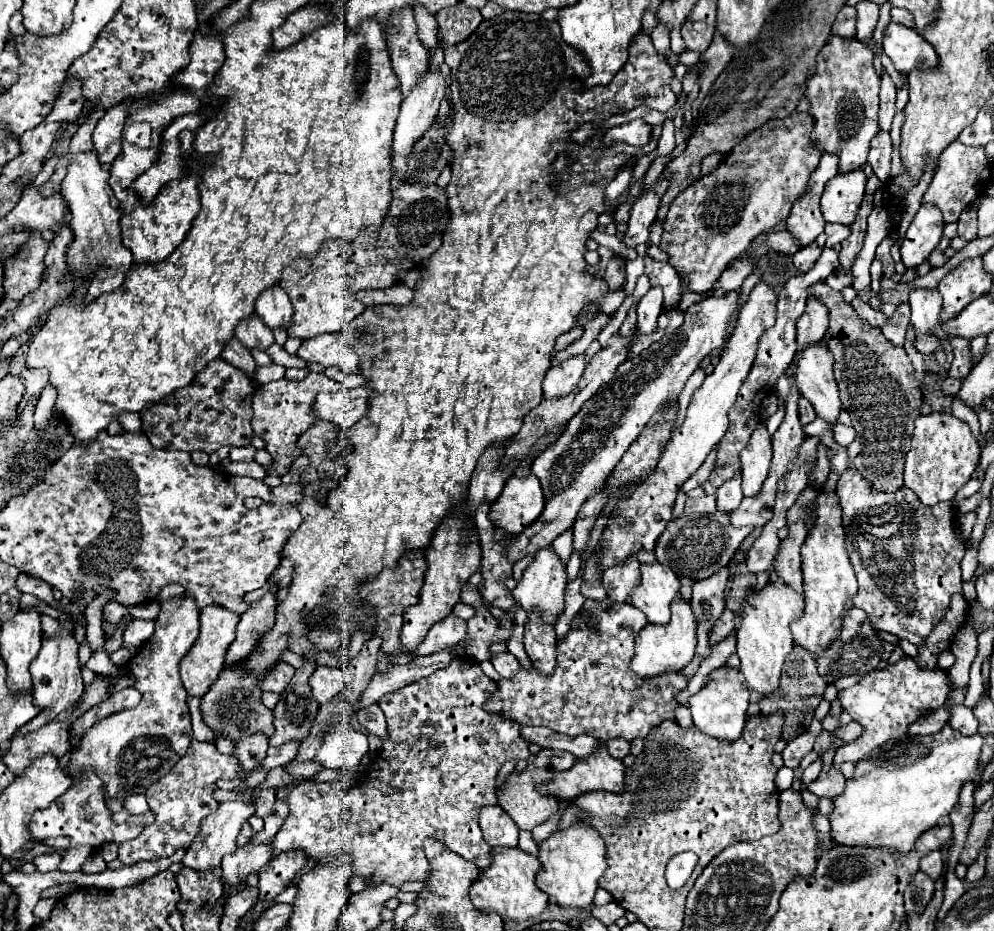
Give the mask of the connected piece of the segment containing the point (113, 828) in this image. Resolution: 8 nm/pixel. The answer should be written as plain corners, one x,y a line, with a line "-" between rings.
89,773
89,777
85,777
85,781
75,781
47,809
39,809
31,821
31,833
33,833
35,841
59,836
71,837
71,845
69,845
67,853
63,855
61,871
81,871
85,859
93,851
97,851
103,843
129,841
129,839
137,837
141,833
141,829
143,829
141,825
129,825
129,823
117,825
117,823
113,823
111,811
107,809
105,799
103,799
103,785
101,785
101,781
97,781
97,777
93,777
93,773

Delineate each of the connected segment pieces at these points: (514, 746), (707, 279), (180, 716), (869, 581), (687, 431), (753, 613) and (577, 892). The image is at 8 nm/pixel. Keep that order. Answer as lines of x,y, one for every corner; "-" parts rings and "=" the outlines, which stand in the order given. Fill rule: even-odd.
455,657
445,669
437,669
435,673
431,673
429,677
423,677
411,685
405,685
403,689
397,689
393,693
387,693
385,697
379,699
379,707
381,711
385,713
385,719
387,719
387,731
389,731
389,739
383,741
383,749
381,753
373,759
371,763
371,769
367,771
363,783
359,787
343,787
339,785
337,781
333,783
315,783
315,781
303,781
295,787
281,787
277,789
277,799
285,799
287,805
289,805
289,815
285,819
285,823
281,825
281,829
277,831
277,835
273,835
271,839
271,847
273,847
273,857
277,857
279,853
285,853
285,851
303,851
307,857
315,859
315,867
321,867
321,865
331,865
333,861
337,861
337,857
341,853
349,853
351,855
351,867
353,867
353,875
361,877
365,881
365,885
381,885
381,883
387,883
387,885
403,885
405,881
427,881
429,875
431,875
431,869
429,869
429,859
425,855
425,849
423,849
423,843
425,839
437,839
441,841
449,851
473,861
481,871
489,867
489,861
491,861
491,849
489,845
483,841
481,837
481,827
479,827
479,813
483,807
487,805
497,805
497,785
495,785
495,775
497,771
501,769
501,765
505,761
525,761
529,757
529,749
525,745
525,741
521,741
521,735
519,735
519,729
517,729
517,723
503,717
501,713
489,713
483,709
483,703
487,703
491,699
491,695
495,693
497,689
497,683
491,681
479,667
477,661
473,661
473,657
-
315,785
321,785
321,795
313,795
313,789
=
793,111
785,119
771,119
763,123
759,129
749,131
733,147
733,151
725,157
725,163
721,161
721,165
713,173
701,177
675,197
665,217
663,239
659,247
669,255
669,263
689,277
691,291
705,293
713,289
717,277
721,275
721,271
727,269
729,261
737,259
757,235
761,235
767,229
773,229
789,217
793,203
797,201
797,197
805,193
809,177
817,169
823,155
813,147
811,141
813,123
813,115
799,111
=
187,595
171,601
161,601
161,613
155,619
155,633
151,635
149,641
145,641
139,647
139,651
127,665
129,673
135,677
137,691
143,695
141,703
131,711
115,713
113,717
99,721
97,725
93,725
93,729
89,729
89,733
85,733
81,747
77,747
69,759
71,777
85,777
87,771
93,771
103,781
105,787
111,787
111,793
145,793
149,785
157,783
161,777
171,773
171,769
189,749
193,737
191,715
185,703
187,691
179,677
179,663
191,651
197,637
199,637
199,609
195,601
=
847,469
839,477
835,493
843,509
847,553
859,581
859,593
853,605
869,613
877,629
923,645
949,611
951,597
963,593
959,563
965,555
965,547
963,541
957,539
955,505
943,501
929,507
907,487
895,493
877,491
859,469
-
871,515
893,515
893,519
879,523
881,533
873,535
=
759,281
749,293
747,303
741,307
735,331
723,347
715,371
709,377
705,377
703,385
695,391
683,425
673,431
653,473
645,481
641,481
641,485
637,485
637,489
629,499
625,499
625,505
621,505
621,513
617,513
617,521
609,525
609,553
605,553
603,557
603,563
607,567
609,567
609,555
611,555
611,565
615,567
615,565
623,565
629,557
641,551
653,553
657,539
661,537
661,533
665,531
667,523
673,517
673,505
681,485
699,469
707,453
721,441
721,437
727,431
729,409
733,407
739,387
753,367
759,347
759,337
775,325
775,307
777,307
775,287
767,281
=
775,579
775,581
769,581
761,591
751,591
745,599
745,605
741,609
741,625
737,629
737,655
741,659
741,667
739,671
745,675
745,685
749,691
757,691
759,695
769,695
777,689
779,685
779,677
781,677
781,669
783,669
783,663
785,663
785,657
791,653
793,649
793,639
791,639
791,631
789,631
789,625
791,621
799,619
801,613
803,613
803,599
797,597
797,593
793,593
793,589
789,589
781,579
=
571,825
563,831
551,833
549,839
545,839
539,845
539,861
541,861
541,869
537,873
537,887
549,895
549,899
553,903
557,903
563,909
587,909
593,903
593,895
599,887
599,877
605,873
607,869
607,857
605,857
605,843
601,839
601,835
597,831
593,831
593,827
587,825

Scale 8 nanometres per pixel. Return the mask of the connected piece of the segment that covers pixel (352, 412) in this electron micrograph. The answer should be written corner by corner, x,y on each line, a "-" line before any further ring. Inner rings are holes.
367,387
343,389
337,393
319,393
315,401
315,413
319,415
319,419
337,423
343,433
347,433
351,425
357,423
367,413
367,407
369,407

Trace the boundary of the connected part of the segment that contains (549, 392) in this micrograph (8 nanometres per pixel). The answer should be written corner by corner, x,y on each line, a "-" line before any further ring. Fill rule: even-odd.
583,355
571,357
565,363
551,367
543,379
543,397
545,399
561,399
573,393
581,381
585,369

